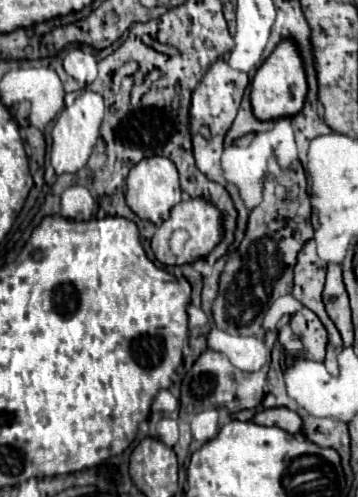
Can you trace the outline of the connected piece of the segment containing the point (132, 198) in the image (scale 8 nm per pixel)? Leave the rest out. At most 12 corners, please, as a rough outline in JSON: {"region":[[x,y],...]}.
{"region":[[164,156],[140,160],[126,178],[126,204],[156,226],[180,202]]}

